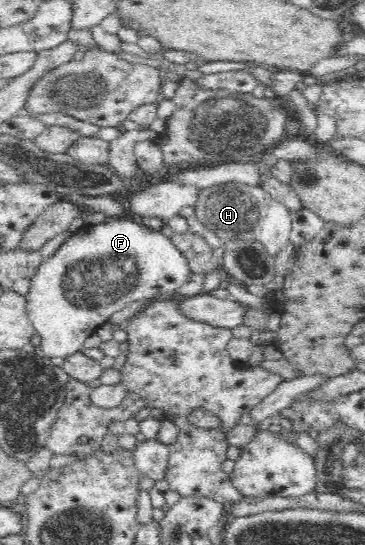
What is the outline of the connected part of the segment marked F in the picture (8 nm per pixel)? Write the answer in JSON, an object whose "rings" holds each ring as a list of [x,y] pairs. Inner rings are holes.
{"rings":[[[134,216],[106,217],[96,225],[85,223],[74,232],[50,259],[43,260],[32,277],[29,293],[26,295],[26,314],[34,326],[35,333],[42,337],[37,349],[44,357],[63,357],[80,351],[84,341],[108,322],[114,313],[122,310],[128,301],[140,301],[151,297],[166,297],[176,292],[190,277],[190,266],[182,254],[160,230],[153,230],[141,224]],[[88,259],[86,269],[88,287],[85,286],[83,273],[76,269],[76,263]]]}

